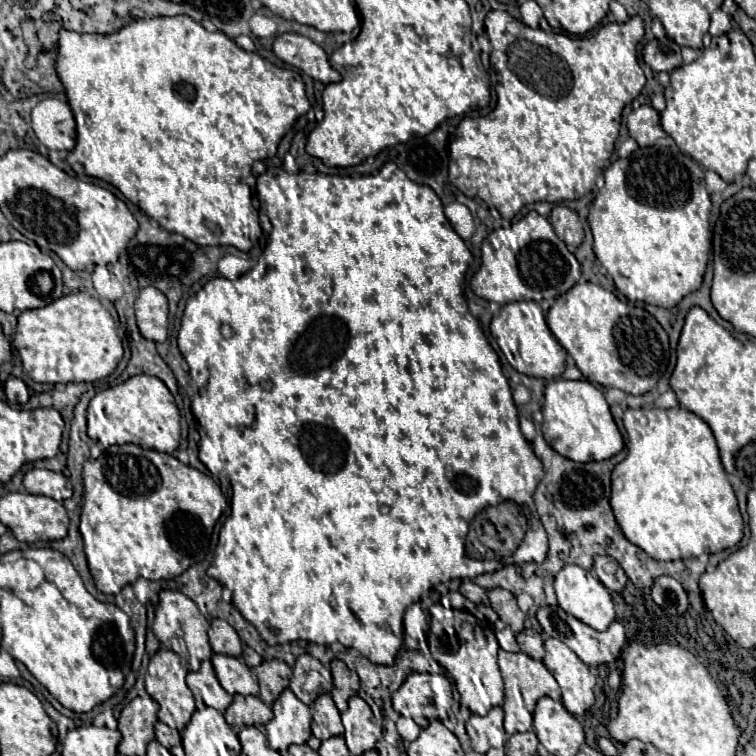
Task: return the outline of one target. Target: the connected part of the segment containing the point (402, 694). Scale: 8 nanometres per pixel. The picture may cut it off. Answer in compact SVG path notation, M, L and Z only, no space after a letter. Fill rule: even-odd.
M412 672L398 688L398 692L392 694L394 710L406 718L412 718L422 728L428 726L430 718L436 718L436 710L434 706L430 706L434 692L430 688L428 678L430 674Z

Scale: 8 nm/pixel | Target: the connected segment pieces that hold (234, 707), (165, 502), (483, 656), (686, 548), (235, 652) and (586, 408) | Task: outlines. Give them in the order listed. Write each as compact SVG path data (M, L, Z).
M236 694L224 716L232 728L242 728L242 726L262 728L272 720L272 710L258 696Z
M122 444L122 446L110 446L106 448L96 460L90 458L84 464L84 504L82 504L82 512L80 512L80 534L82 534L82 542L84 542L84 552L88 558L88 566L90 566L90 574L94 578L94 584L100 592L104 594L120 594L120 590L126 584L132 584L138 578L146 578L146 580L170 580L180 576L184 570L188 570L192 564L200 562L206 554L206 544L210 542L210 534L214 530L214 524L218 522L222 510L226 508L226 498L220 490L220 486L206 474L198 472L192 466L182 464L180 460L176 460L170 454L162 454L156 450L146 450L140 448L136 444Z
M434 604L430 608L430 632L428 632L428 646L430 652L434 656L434 660L452 676L458 692L460 692L460 702L462 706L466 706L470 712L484 716L490 708L494 706L502 706L504 702L504 682L496 664L496 656L498 656L498 644L496 644L496 636L492 632L490 626L482 626L478 622L476 616L472 616L470 612L464 610L446 610L442 604Z
M628 408L624 412L628 432L628 456L612 470L610 506L624 536L654 560L684 560L704 552L714 554L742 540L744 520L736 494L722 468L718 446L710 426L686 408Z
M212 620L208 636L210 636L210 646L216 654L226 654L234 658L242 656L242 640L226 620Z
M552 380L546 384L542 434L546 442L564 458L574 462L606 460L624 448L622 434L610 414L610 406L600 388L588 380Z

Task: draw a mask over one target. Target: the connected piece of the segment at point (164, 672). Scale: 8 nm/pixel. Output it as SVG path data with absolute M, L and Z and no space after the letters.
M160 648L148 664L148 674L146 674L146 692L160 704L158 710L158 720L168 724L170 728L176 728L178 732L182 732L194 712L194 696L190 692L190 688L186 686L184 678L186 678L188 670L182 664L180 656L168 648Z

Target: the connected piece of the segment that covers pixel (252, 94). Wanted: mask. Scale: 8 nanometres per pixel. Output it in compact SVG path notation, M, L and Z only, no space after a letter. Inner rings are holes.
M172 16L172 18L150 18L136 20L114 34L78 34L72 30L60 32L60 50L56 58L56 72L64 84L68 104L76 120L76 148L68 156L68 164L74 170L84 170L86 176L104 180L116 186L132 204L138 204L152 220L156 220L164 230L178 232L184 238L192 240L198 246L220 246L230 244L238 250L250 252L252 246L262 236L258 224L258 212L252 206L252 192L248 186L248 176L256 160L272 158L276 154L278 142L290 130L290 126L310 110L310 102L304 92L304 82L296 70L278 68L258 56L256 52L246 52L234 44L222 32L208 32L202 24L196 24L190 16Z

